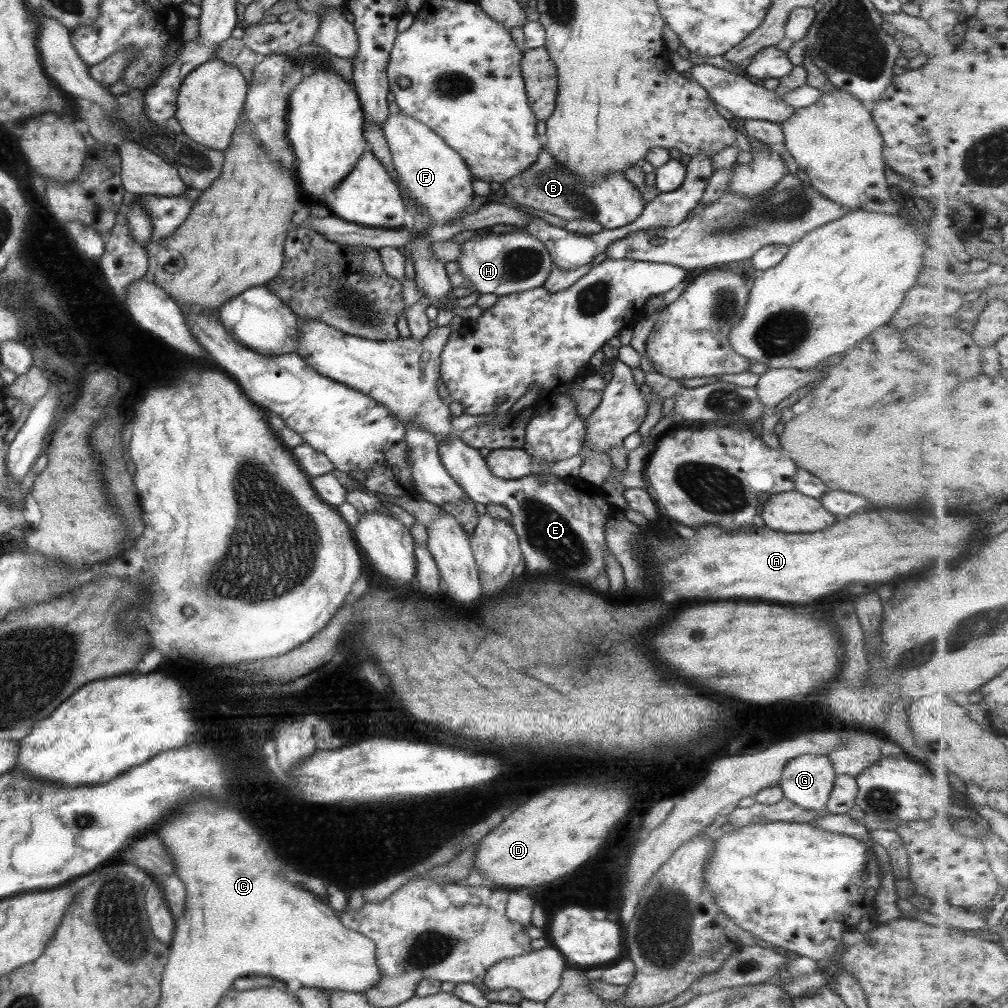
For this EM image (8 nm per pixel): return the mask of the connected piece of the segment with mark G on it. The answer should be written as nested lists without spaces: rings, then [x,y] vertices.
[[[802,754],[787,762],[778,787],[799,809],[821,811],[831,792],[835,773],[826,754]]]

